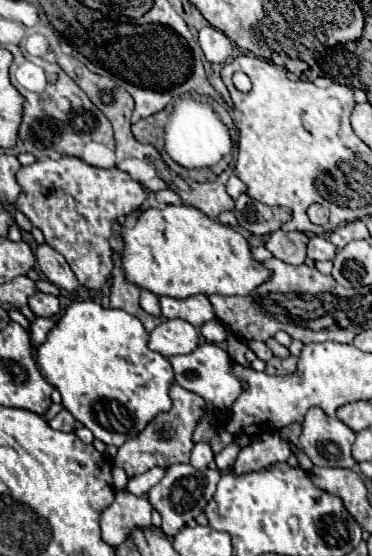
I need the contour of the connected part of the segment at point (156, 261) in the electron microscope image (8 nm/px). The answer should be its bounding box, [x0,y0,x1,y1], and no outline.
[122,205,270,299]

